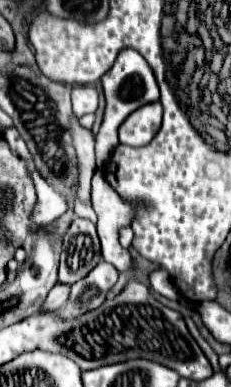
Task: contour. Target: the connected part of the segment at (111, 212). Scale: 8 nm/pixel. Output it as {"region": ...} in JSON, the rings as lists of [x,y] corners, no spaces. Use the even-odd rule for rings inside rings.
{"region":[[[95,172],[91,184],[93,208],[99,216],[97,234],[101,240],[103,260],[113,264],[119,272],[131,266],[131,254],[119,246],[119,230],[133,224],[135,212],[139,208],[137,202],[125,202],[111,186],[105,182],[101,172]]]}

